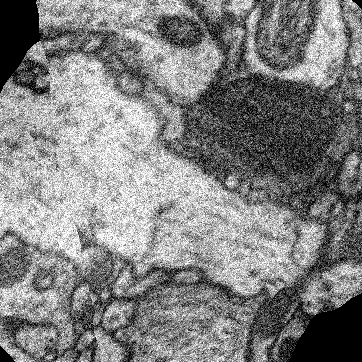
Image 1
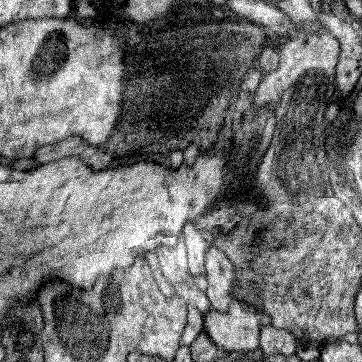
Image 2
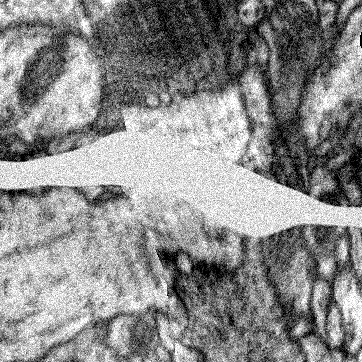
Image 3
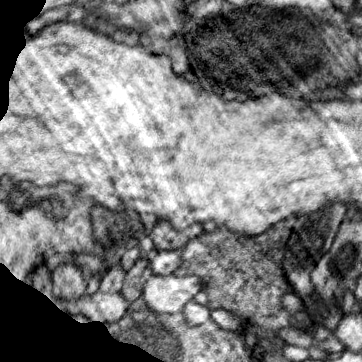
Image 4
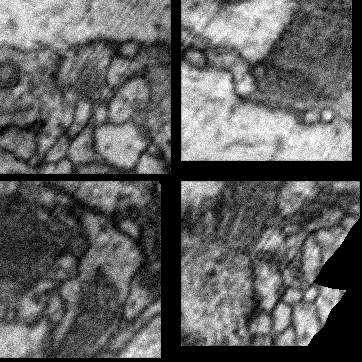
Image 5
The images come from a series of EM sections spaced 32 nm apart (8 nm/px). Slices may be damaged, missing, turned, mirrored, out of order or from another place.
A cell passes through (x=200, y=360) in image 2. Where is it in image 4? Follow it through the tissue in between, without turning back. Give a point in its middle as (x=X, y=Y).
(x=132, y=289)

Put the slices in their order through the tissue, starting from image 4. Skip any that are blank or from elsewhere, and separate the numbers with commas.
4, 1, 3, 5, 2

